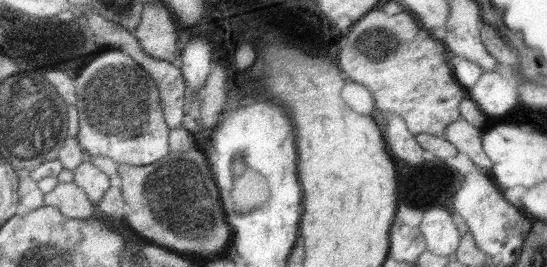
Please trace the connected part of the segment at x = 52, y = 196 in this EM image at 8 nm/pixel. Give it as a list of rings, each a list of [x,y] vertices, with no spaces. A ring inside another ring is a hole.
[[[57,184],[43,196],[43,206],[57,208],[67,220],[87,220],[93,214],[93,204],[87,200],[83,188],[71,184]]]

